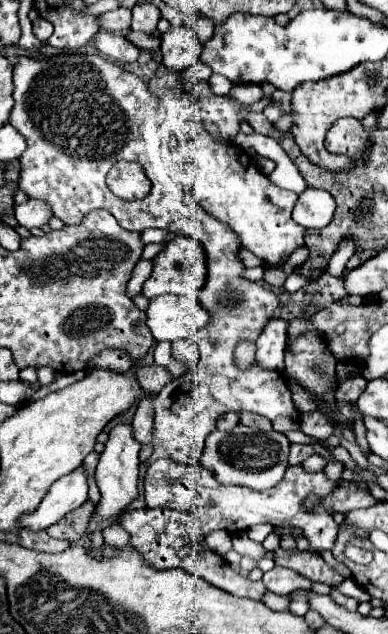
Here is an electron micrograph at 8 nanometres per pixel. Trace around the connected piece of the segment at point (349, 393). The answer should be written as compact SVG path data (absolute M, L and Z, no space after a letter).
M357 376L357 378L349 378L345 382L339 382L337 384L337 390L335 390L335 398L339 402L355 402L361 392L365 390L367 386L367 380L363 376Z

